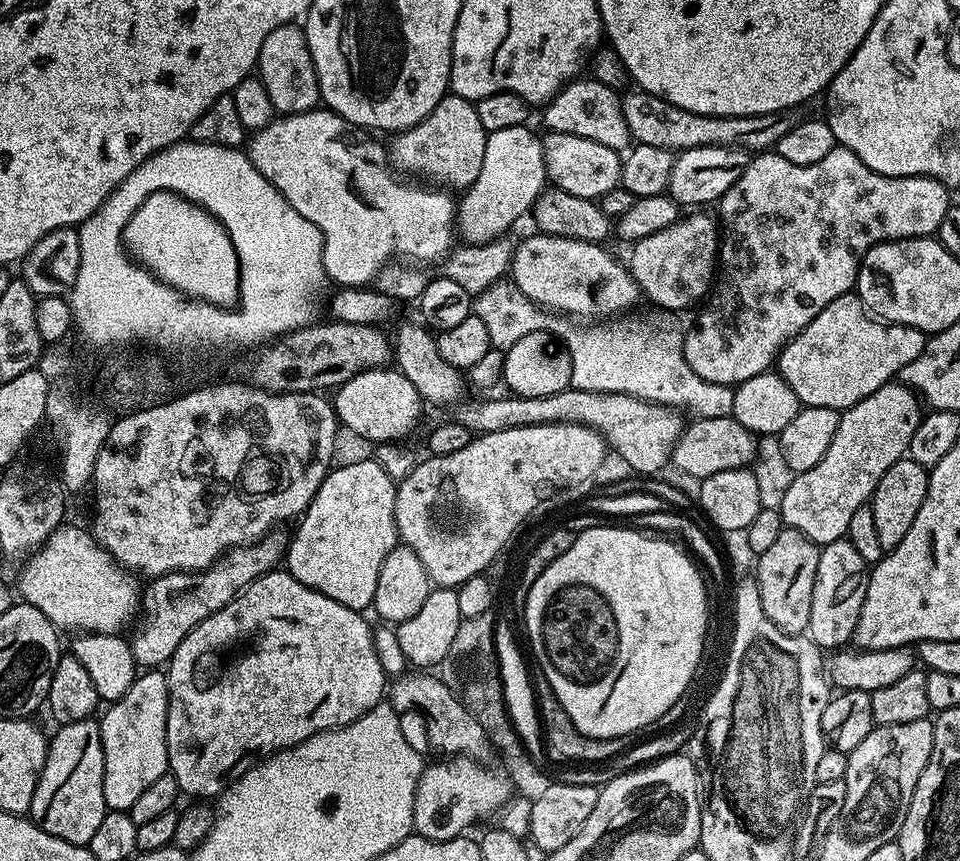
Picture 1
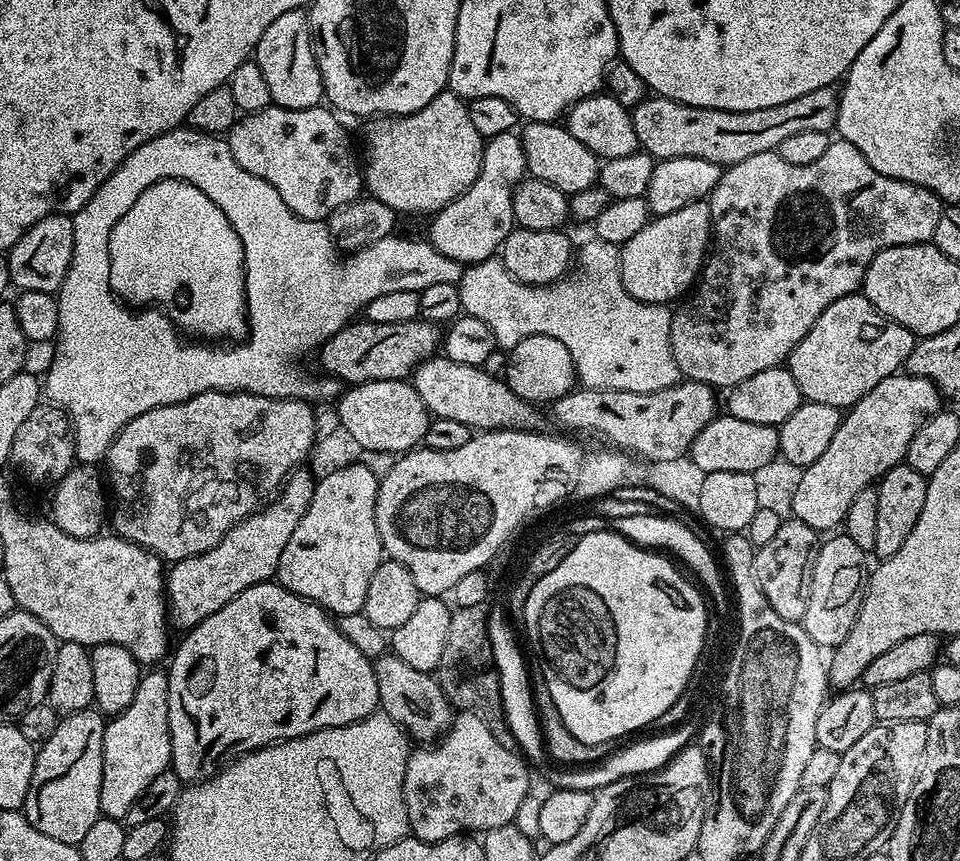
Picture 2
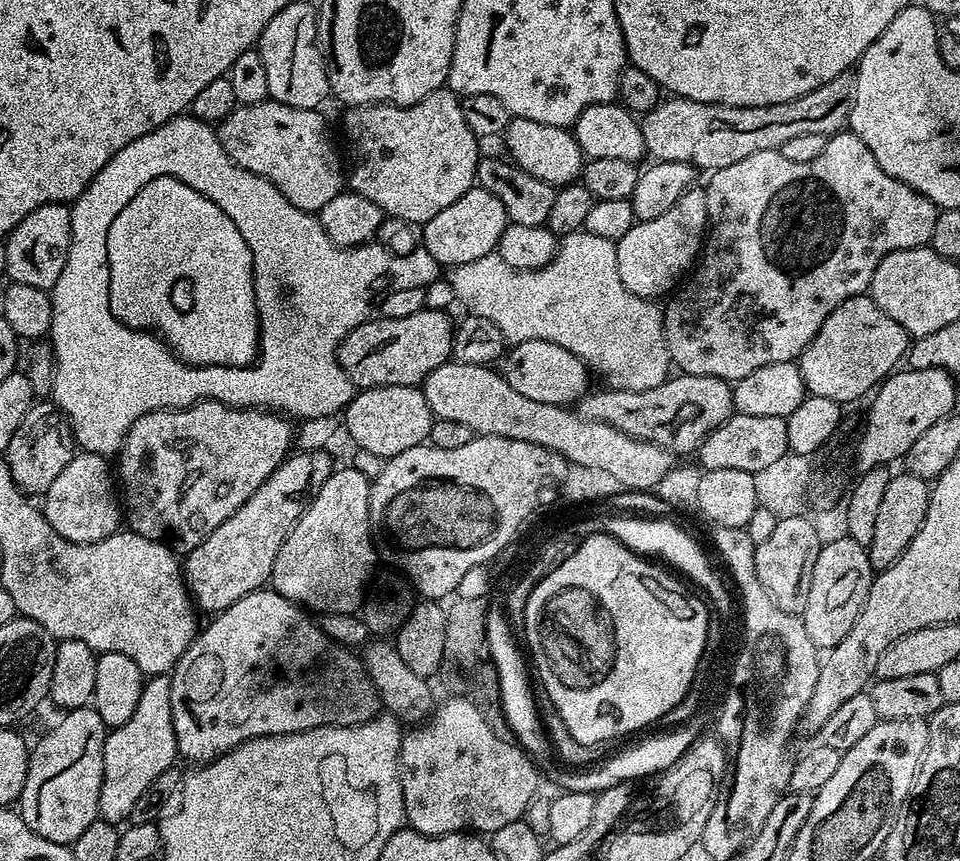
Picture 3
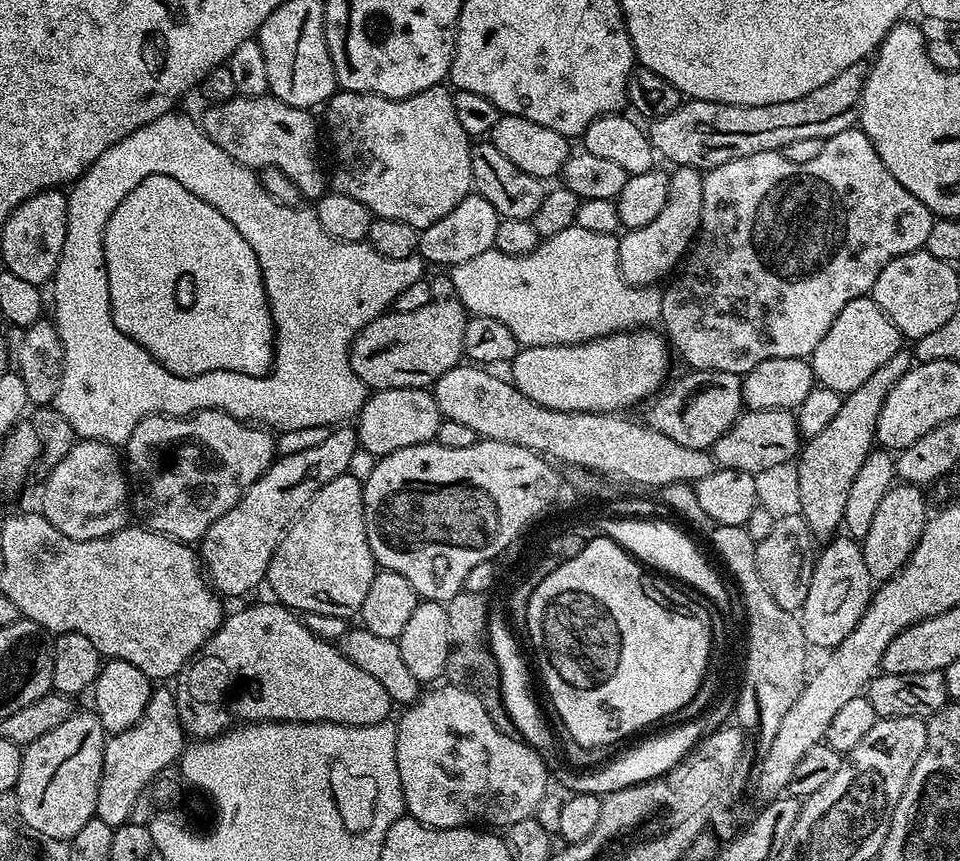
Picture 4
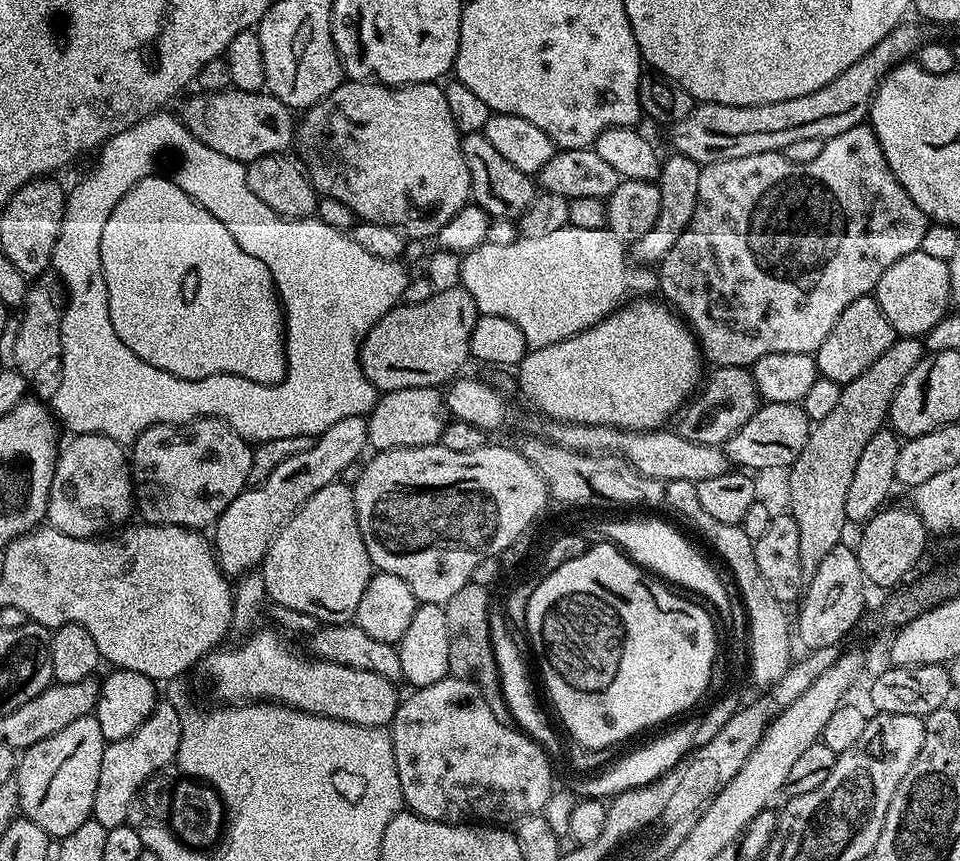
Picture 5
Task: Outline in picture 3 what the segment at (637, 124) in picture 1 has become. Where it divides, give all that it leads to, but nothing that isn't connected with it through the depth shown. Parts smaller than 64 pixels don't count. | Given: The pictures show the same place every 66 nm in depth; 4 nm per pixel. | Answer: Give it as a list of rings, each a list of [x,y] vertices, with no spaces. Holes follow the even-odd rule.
[[[847,71],[838,74],[838,78],[830,78],[826,86],[802,94],[802,98],[778,102],[774,106],[735,108],[672,96],[642,116],[640,129],[644,151],[653,161],[682,162],[691,164],[696,170],[715,170],[742,162],[742,158],[750,158],[750,154],[758,154],[758,150],[778,150],[782,142],[801,134],[829,137],[847,125],[853,87],[853,73]]]

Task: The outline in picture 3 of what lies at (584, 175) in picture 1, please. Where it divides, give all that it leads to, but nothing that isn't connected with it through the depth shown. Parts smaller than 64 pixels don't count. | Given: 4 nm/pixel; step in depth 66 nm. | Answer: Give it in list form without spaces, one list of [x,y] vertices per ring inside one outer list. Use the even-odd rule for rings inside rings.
[[[514,116],[508,121],[502,143],[508,147],[507,155],[511,163],[534,178],[542,178],[542,182],[551,184],[557,190],[565,184],[575,184],[581,179],[586,157],[569,129],[546,126],[542,122],[530,122],[530,118]]]

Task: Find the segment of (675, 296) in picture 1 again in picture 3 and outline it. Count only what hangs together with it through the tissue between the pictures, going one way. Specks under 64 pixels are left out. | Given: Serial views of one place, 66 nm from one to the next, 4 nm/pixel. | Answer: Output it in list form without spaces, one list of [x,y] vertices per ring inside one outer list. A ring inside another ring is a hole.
[[[696,187],[685,188],[684,193],[678,198],[678,202],[674,202],[674,206],[670,206],[670,210],[666,210],[666,214],[658,214],[658,218],[641,220],[633,224],[632,228],[626,230],[626,234],[622,234],[622,238],[616,241],[618,278],[622,278],[622,286],[626,286],[626,290],[630,290],[630,294],[660,298],[663,292],[671,293],[681,283],[685,273],[695,265],[702,251],[708,226],[706,194],[703,187]]]

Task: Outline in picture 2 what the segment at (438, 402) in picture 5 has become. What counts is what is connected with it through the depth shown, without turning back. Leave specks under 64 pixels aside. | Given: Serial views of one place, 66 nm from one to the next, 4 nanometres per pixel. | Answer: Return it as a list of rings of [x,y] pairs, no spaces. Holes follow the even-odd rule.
[[[375,380],[365,384],[353,384],[347,391],[344,397],[339,397],[340,427],[344,432],[348,431],[349,438],[358,447],[365,448],[368,452],[403,454],[423,445],[424,435],[430,423],[430,413],[422,398],[418,398],[418,390],[408,380]]]

